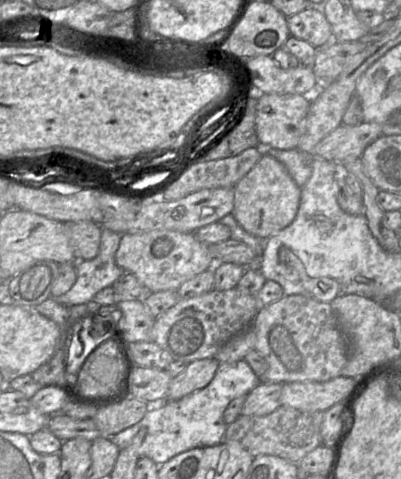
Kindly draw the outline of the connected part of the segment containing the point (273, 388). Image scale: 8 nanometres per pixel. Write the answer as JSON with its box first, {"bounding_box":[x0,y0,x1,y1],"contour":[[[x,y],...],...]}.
{"bounding_box":[241,383,282,416],"contour":[[[259,383],[246,395],[241,415],[264,416],[281,407],[282,385],[280,383]]]}

